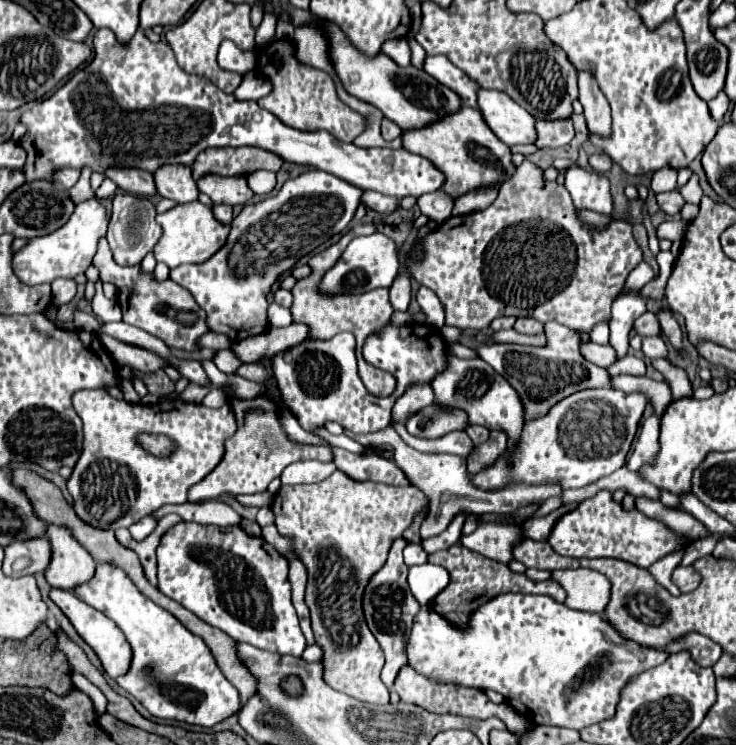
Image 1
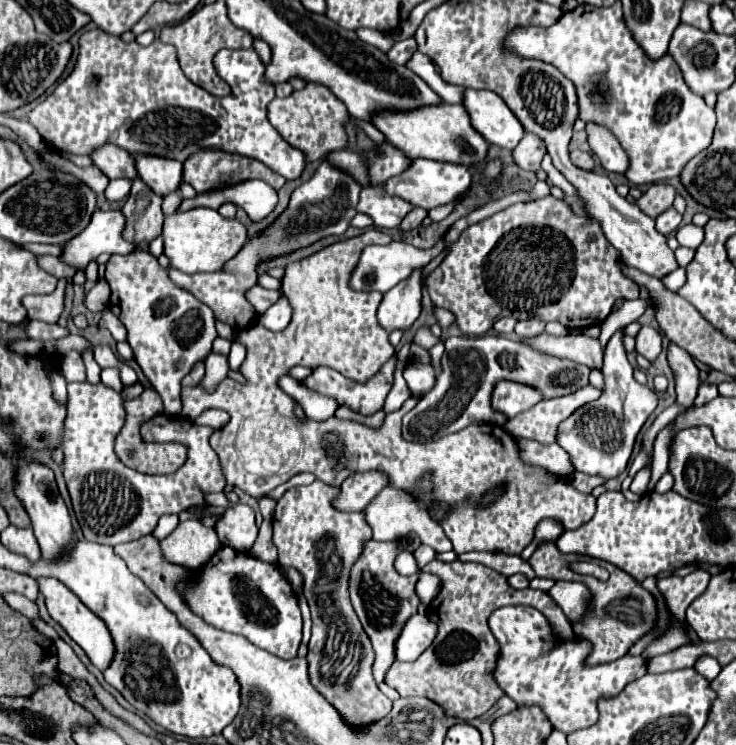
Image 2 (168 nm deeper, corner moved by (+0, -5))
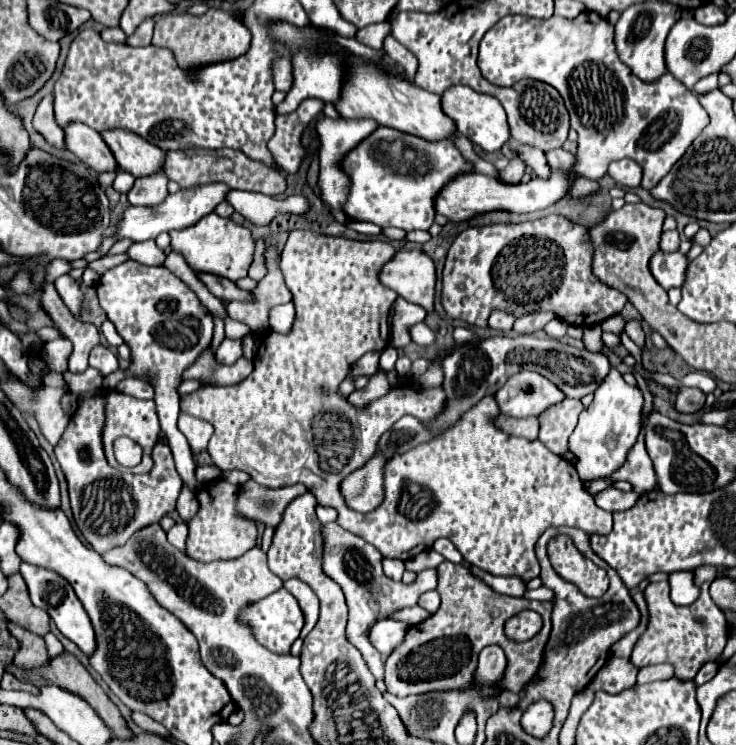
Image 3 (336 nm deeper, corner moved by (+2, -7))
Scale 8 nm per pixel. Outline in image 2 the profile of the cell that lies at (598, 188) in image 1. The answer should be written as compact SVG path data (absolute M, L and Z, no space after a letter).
M544 156L544 158L542 158L542 170L546 172L550 184L558 186L566 196L574 196L574 188L570 188L570 184L566 184L566 180L562 180L562 174L550 164L550 156Z

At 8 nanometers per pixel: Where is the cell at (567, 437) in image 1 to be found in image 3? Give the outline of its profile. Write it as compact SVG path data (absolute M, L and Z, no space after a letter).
M610 368L608 378L604 378L604 382L594 392L592 404L582 410L578 424L568 440L568 450L576 456L576 470L582 482L608 478L624 466L626 456L640 434L642 404L642 392L634 386L628 386L622 374L616 368Z

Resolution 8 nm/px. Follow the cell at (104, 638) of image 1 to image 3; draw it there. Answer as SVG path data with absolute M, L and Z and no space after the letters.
M22 564L20 574L22 574L22 578L24 578L24 582L30 590L32 604L46 610L48 616L54 620L56 628L68 640L72 640L86 656L92 656L96 652L96 634L92 630L92 622L90 622L84 606L80 604L80 600L74 594L72 586L62 576L56 576L52 570L44 570L44 568L38 568L38 566L32 566L32 564Z

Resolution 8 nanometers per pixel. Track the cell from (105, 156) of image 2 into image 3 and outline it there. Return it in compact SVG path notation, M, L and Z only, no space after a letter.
M74 122L64 128L66 132L66 148L74 152L84 164L88 164L96 172L112 172L118 170L114 154L108 144L100 138L100 134L80 122Z

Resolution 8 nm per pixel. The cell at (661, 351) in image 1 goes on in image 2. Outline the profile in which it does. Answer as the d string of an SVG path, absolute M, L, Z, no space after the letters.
M642 326L636 334L636 352L648 360L654 360L662 350L662 336L650 326Z

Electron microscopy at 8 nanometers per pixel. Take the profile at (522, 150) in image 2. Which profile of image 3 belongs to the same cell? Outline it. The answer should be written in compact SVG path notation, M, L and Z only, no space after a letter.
M514 150L514 158L512 158L512 160L508 162L508 166L500 172L500 176L502 176L502 180L506 180L506 182L520 182L522 176L524 176L524 172L526 172L526 166L524 166L522 158L518 156L518 152Z

